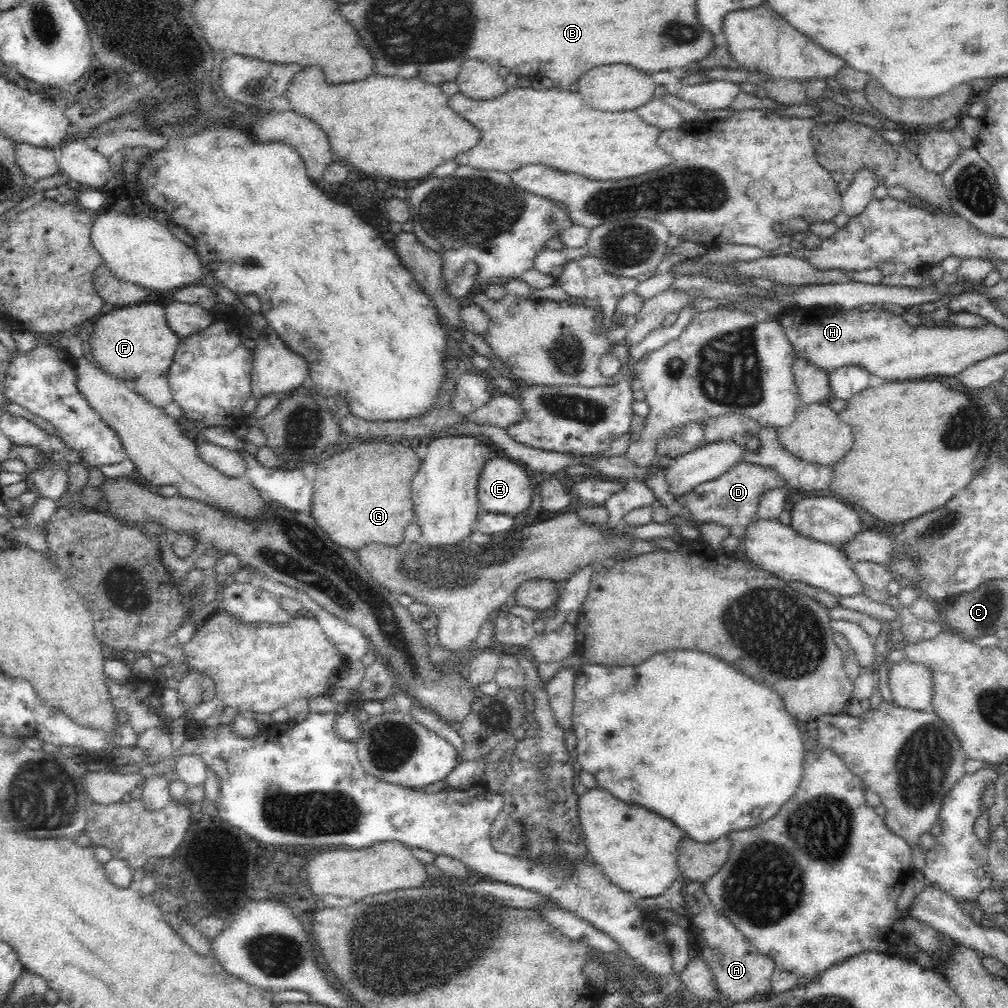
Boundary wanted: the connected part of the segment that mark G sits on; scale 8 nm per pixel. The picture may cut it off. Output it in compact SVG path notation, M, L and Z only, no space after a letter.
M363 441L356 448L329 453L316 465L310 513L331 542L355 554L370 542L383 546L400 546L404 542L406 526L414 514L410 500L412 480L422 466L413 444Z

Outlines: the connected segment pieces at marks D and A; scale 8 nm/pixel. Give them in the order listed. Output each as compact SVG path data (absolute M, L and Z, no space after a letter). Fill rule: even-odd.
M742 463L716 479L696 484L690 492L678 496L676 502L700 523L718 523L734 531L742 531L758 520L758 505L765 492L786 487L787 483L772 468Z
M686 882L682 894L688 908L686 917L708 945L701 958L708 963L719 993L736 1003L766 999L767 995L772 995L771 978L776 969L774 960L758 952L747 936L720 909L714 907L699 882Z

